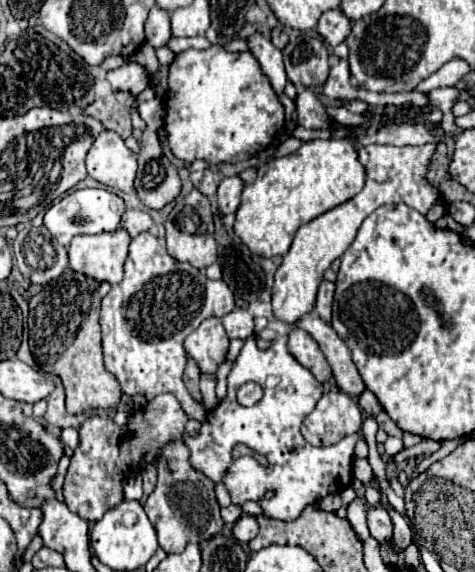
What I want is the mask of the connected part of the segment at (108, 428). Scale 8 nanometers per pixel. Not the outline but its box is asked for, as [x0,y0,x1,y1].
[64,393,186,521]

